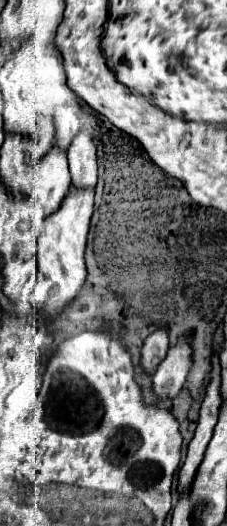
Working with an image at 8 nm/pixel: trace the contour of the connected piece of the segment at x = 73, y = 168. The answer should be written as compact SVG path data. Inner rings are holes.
M80 132L68 150L70 174L74 186L96 186L96 144L90 132Z

